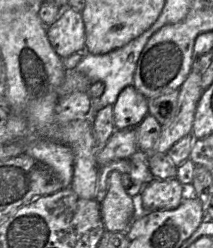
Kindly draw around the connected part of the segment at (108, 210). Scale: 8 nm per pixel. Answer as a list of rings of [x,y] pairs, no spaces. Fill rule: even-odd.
[[[118,171],[109,175],[109,188],[101,202],[101,215],[107,232],[124,232],[128,230],[136,218],[136,208],[122,184]]]

